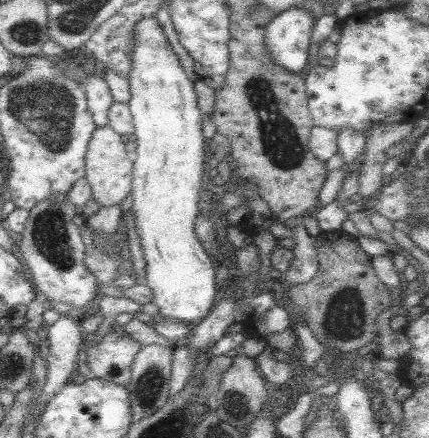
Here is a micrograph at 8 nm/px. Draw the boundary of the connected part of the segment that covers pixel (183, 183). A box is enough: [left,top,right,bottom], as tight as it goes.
[128,16,220,325]

